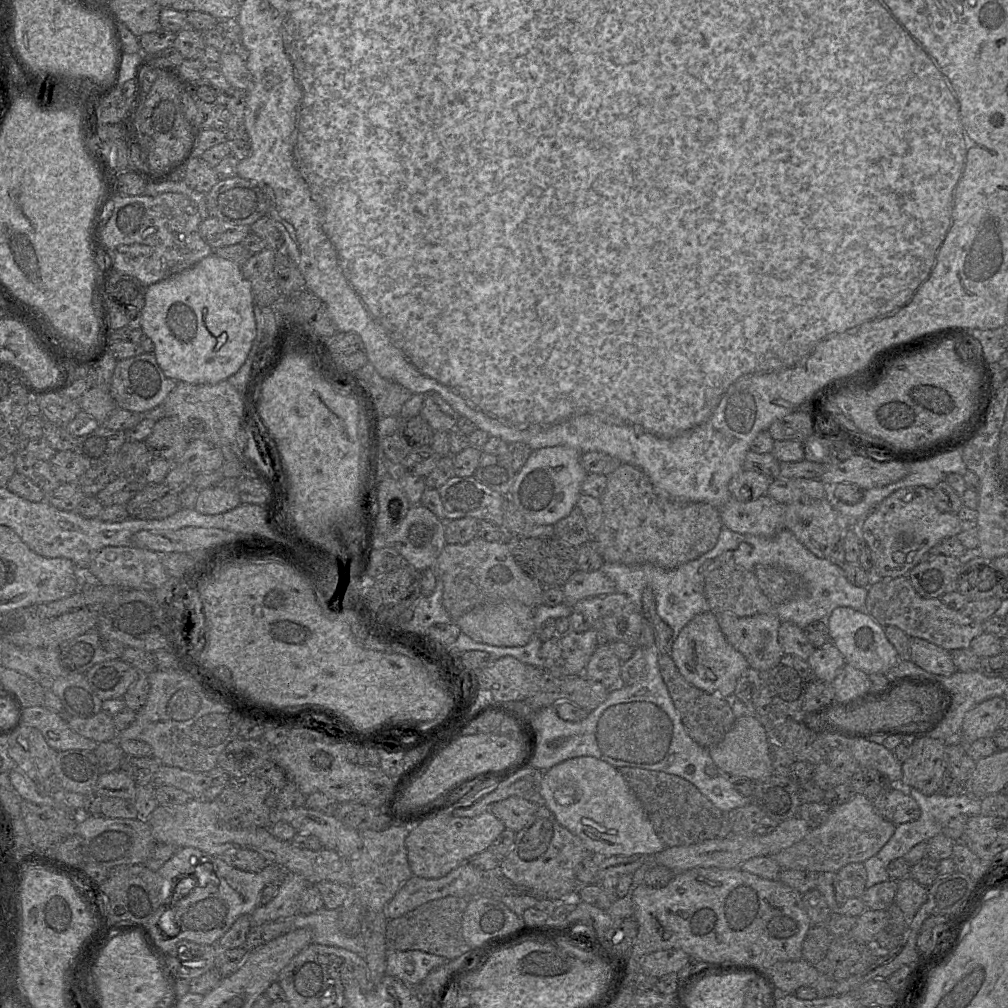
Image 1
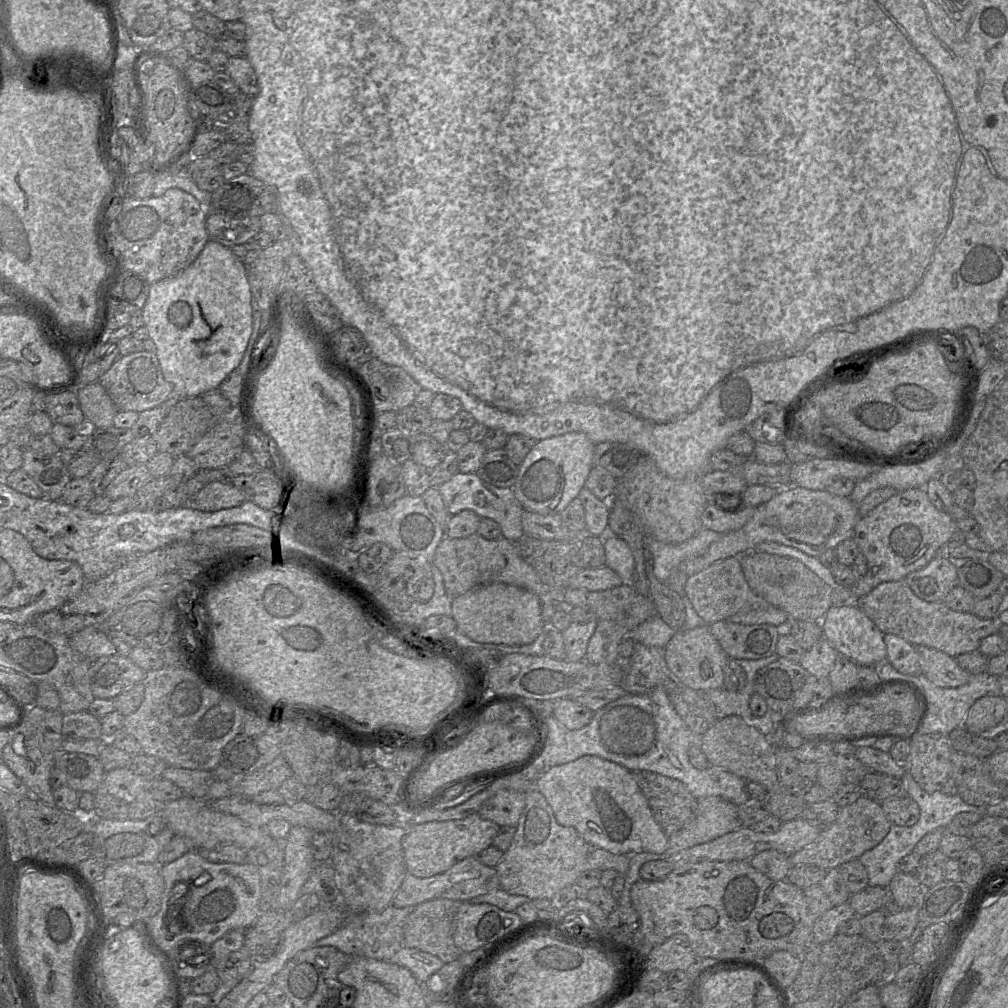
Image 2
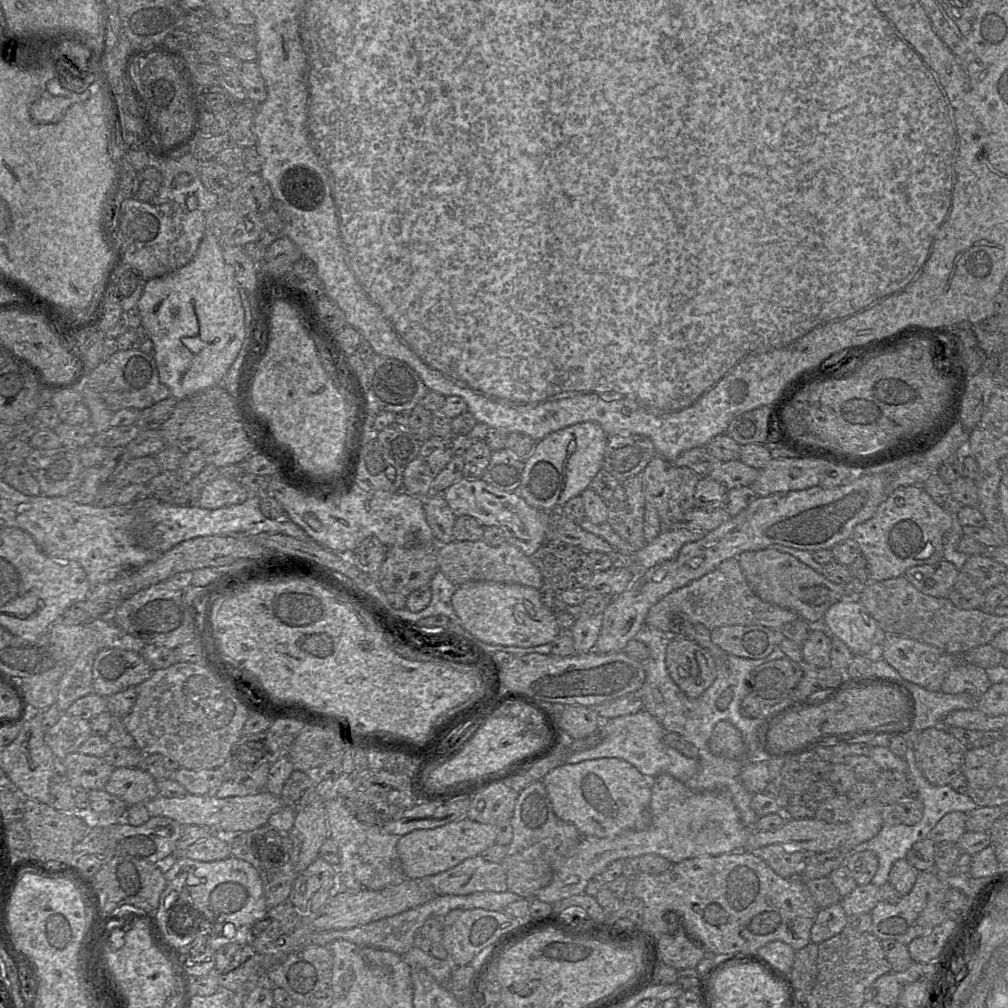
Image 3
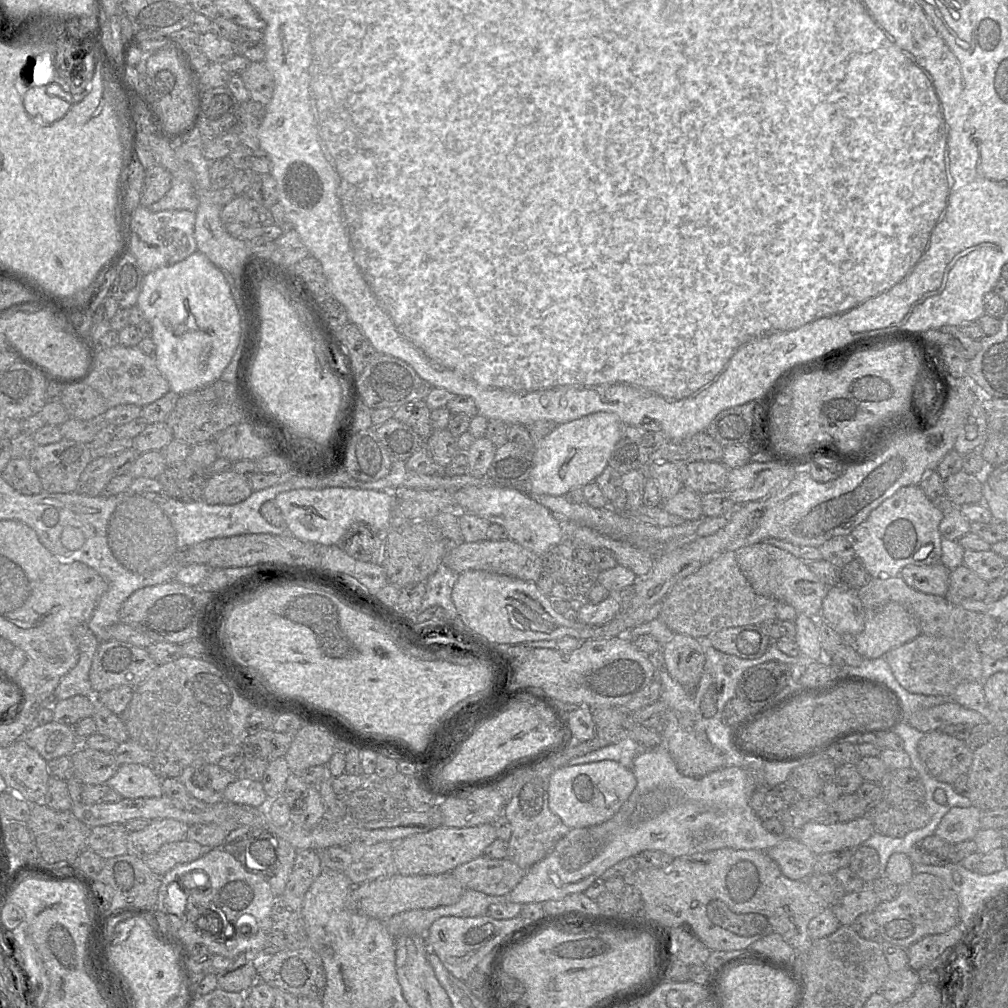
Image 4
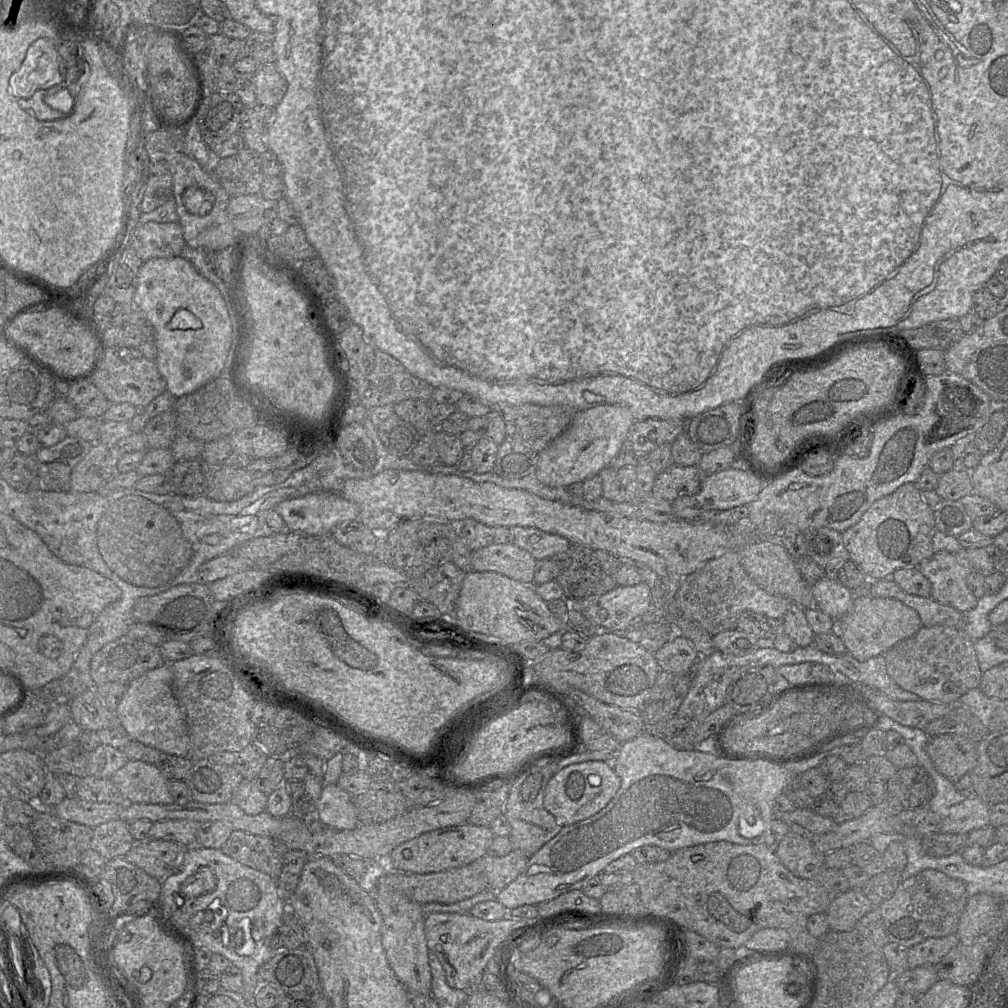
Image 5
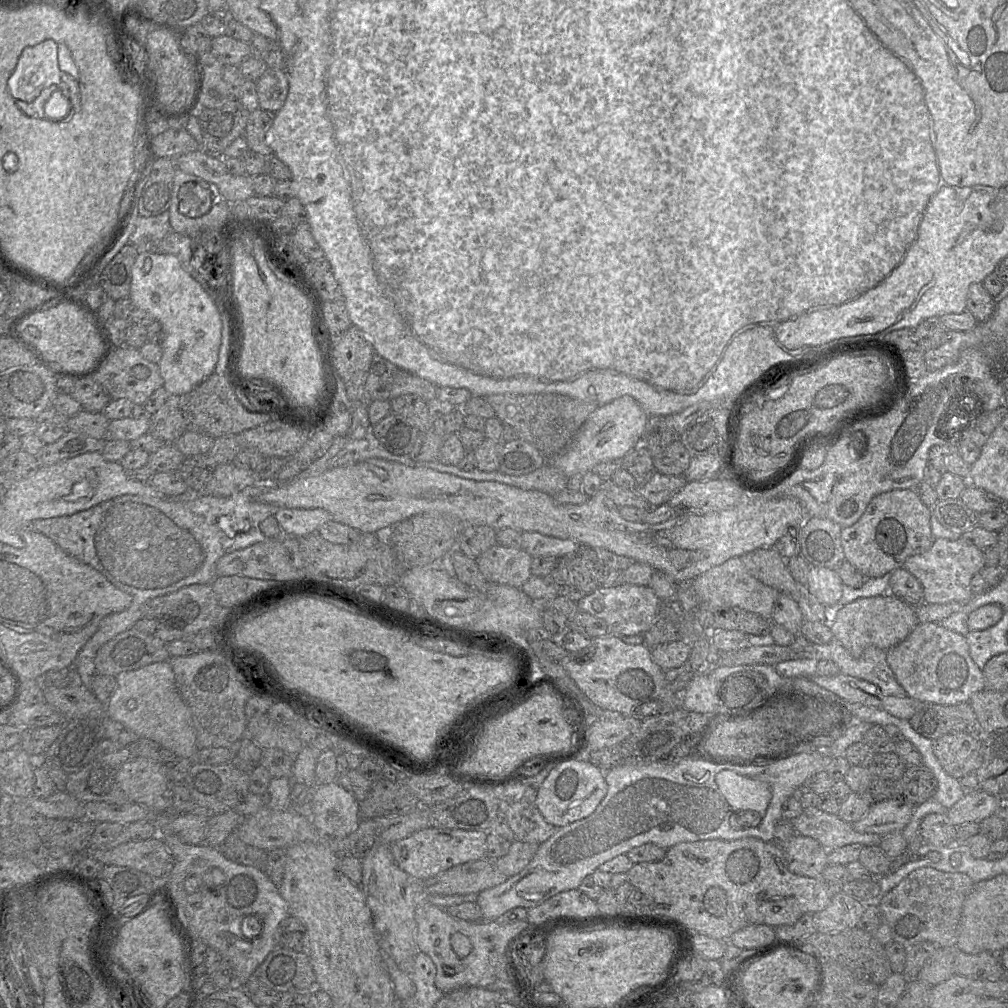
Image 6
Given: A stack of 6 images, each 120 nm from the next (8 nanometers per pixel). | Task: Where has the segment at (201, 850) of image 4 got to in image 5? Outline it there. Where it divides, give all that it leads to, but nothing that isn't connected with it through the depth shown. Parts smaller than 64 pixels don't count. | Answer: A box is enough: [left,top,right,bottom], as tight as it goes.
[125,839,187,881]

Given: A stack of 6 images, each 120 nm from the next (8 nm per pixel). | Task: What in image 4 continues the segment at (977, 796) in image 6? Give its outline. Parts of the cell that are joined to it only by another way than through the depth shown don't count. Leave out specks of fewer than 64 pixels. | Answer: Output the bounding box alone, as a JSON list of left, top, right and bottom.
[935,805,982,844]

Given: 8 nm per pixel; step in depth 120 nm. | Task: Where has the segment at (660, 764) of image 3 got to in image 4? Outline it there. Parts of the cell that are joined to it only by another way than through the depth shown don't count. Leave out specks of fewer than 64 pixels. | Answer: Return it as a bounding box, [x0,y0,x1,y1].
[566,738,650,770]

